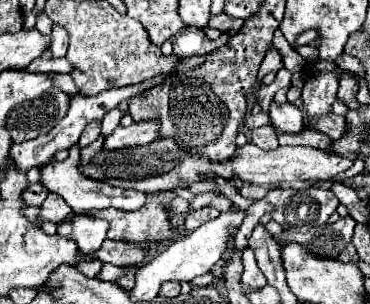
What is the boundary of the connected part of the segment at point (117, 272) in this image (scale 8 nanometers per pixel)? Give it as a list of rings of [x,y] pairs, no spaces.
[[[107,263],[104,265],[103,269],[99,272],[99,275],[97,275],[96,278],[101,279],[102,281],[115,281],[122,275],[128,273],[135,274],[140,268],[141,265],[133,267],[118,267]]]

